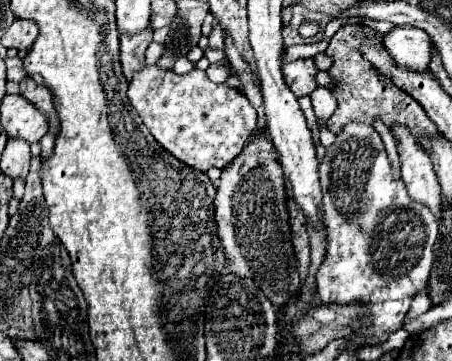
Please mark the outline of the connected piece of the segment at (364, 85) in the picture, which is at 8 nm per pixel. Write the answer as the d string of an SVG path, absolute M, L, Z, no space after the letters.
M349 24L335 32L335 36L331 38L331 44L327 48L327 54L335 60L333 66L329 68L329 74L337 82L333 96L339 102L339 108L327 120L329 130L339 132L347 122L373 124L375 118L381 118L387 126L393 126L395 122L407 124L417 140L419 140L419 134L427 134L427 130L435 130L435 124L431 122L431 118L427 118L425 110L419 106L419 102L415 102L415 98L411 98L407 92L397 88L389 78L383 78L383 74L379 74L379 70L371 62L363 60L363 56L359 52L359 42L363 42L363 38L379 38L381 40L381 34L373 32L367 26L351 26Z

